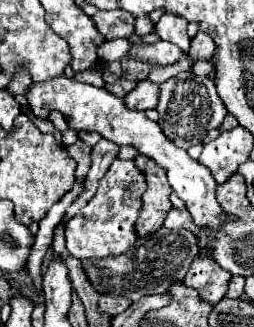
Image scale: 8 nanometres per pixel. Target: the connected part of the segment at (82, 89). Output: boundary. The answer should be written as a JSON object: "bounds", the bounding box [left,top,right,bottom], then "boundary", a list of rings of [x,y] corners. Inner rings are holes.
{"bounds":[27,76,235,256],"boundary":[[[57,76],[53,80],[47,80],[45,84],[33,84],[29,88],[27,100],[31,104],[31,110],[37,118],[47,118],[47,114],[51,110],[59,110],[61,114],[69,116],[69,128],[73,130],[89,130],[89,132],[99,132],[103,138],[125,146],[131,144],[139,150],[139,154],[149,156],[153,160],[157,160],[157,164],[161,164],[163,168],[167,168],[167,176],[169,176],[169,184],[173,188],[173,192],[177,192],[177,196],[181,200],[185,200],[187,210],[193,218],[193,224],[197,228],[209,228],[209,230],[199,230],[199,246],[201,246],[201,256],[211,254],[211,248],[207,246],[209,242],[213,242],[217,238],[217,232],[227,224],[233,222],[235,216],[229,216],[223,212],[221,204],[215,198],[215,190],[217,190],[217,182],[211,176],[209,168],[199,164],[197,160],[189,158],[187,150],[177,148],[171,140],[167,140],[167,136],[161,132],[157,122],[151,122],[145,112],[141,110],[131,110],[127,108],[127,104],[123,102],[121,96],[115,96],[111,92],[107,92],[105,88],[95,88],[77,80],[71,80],[67,76]]]}

